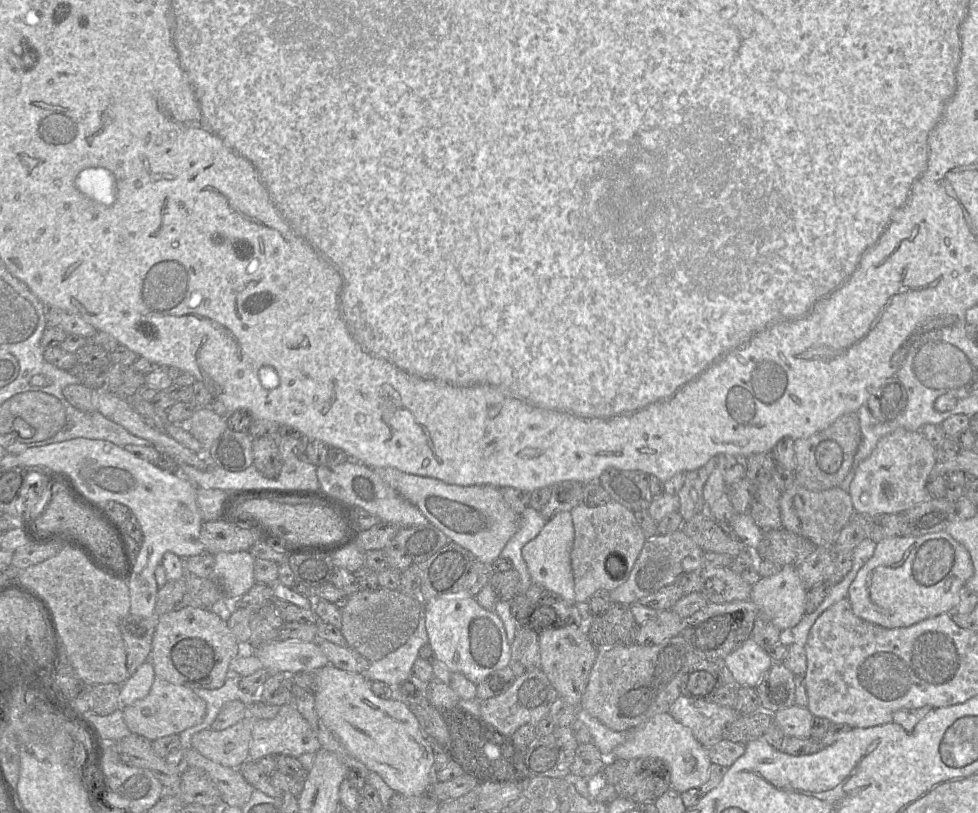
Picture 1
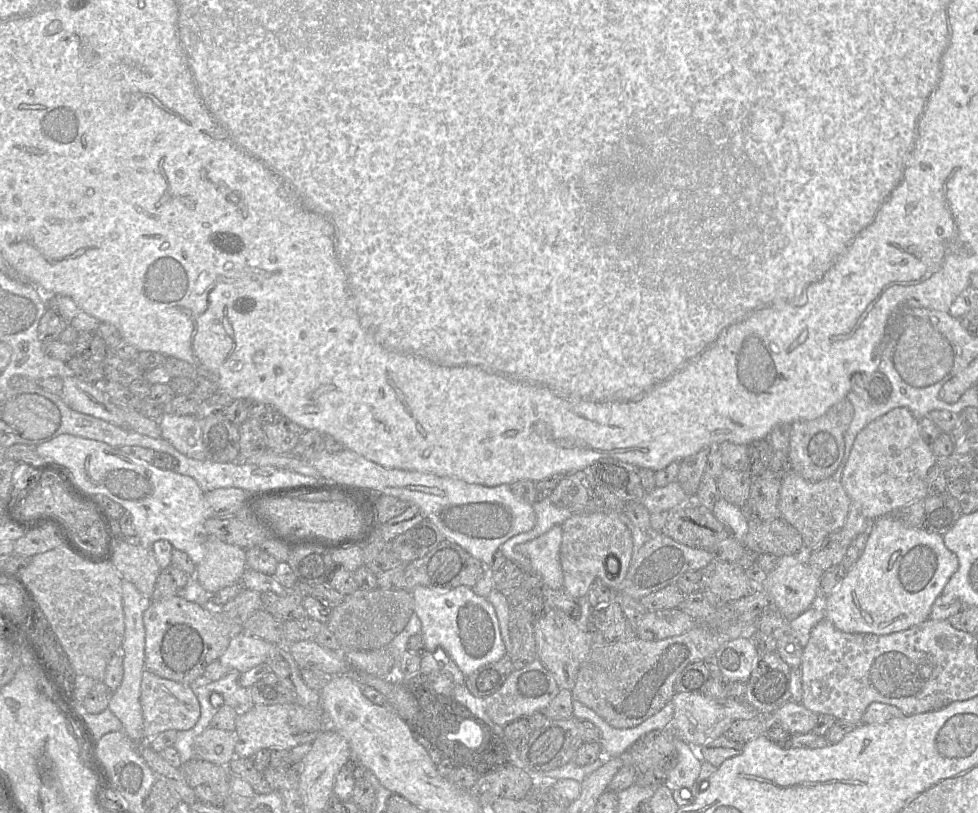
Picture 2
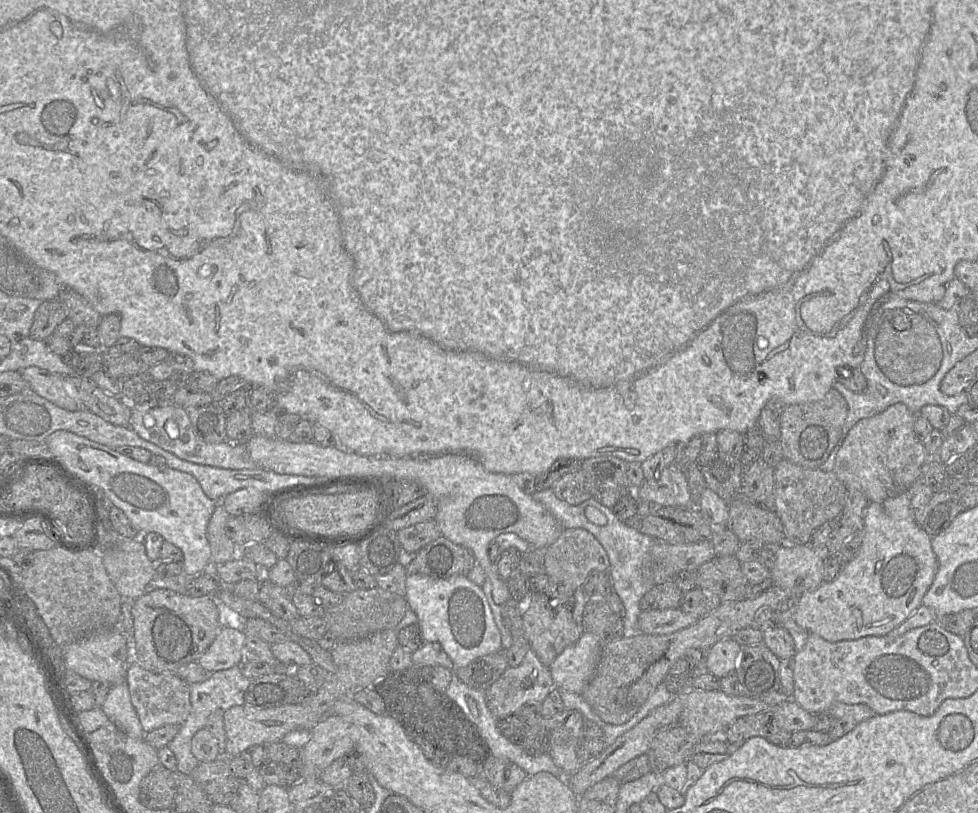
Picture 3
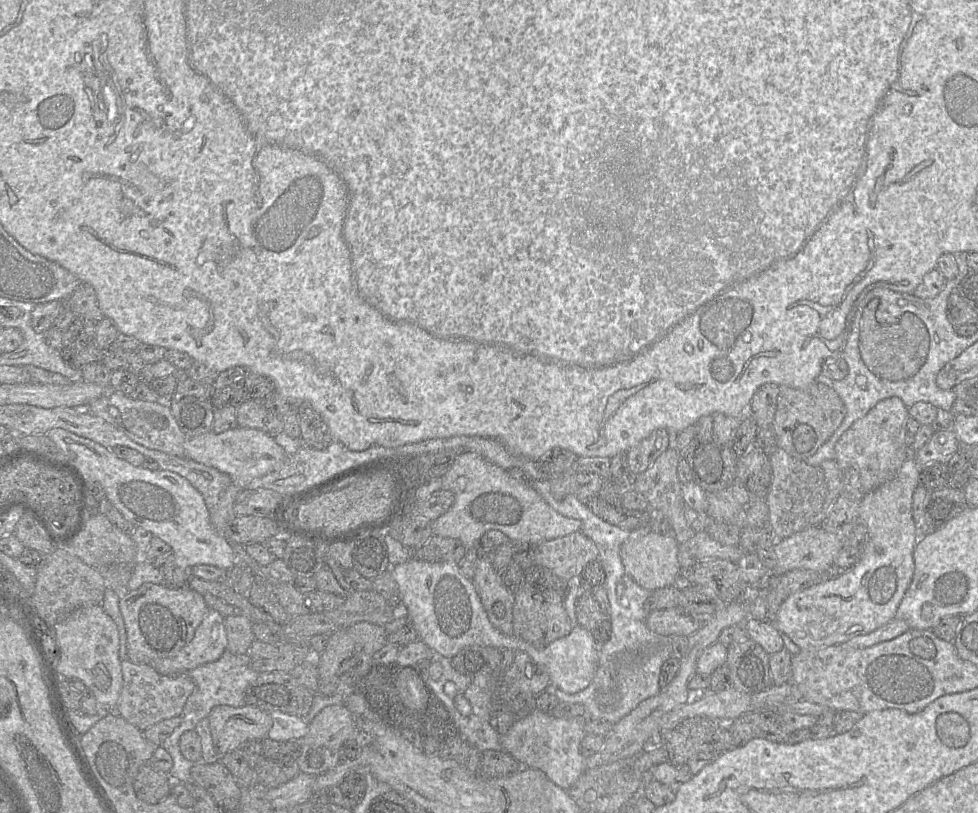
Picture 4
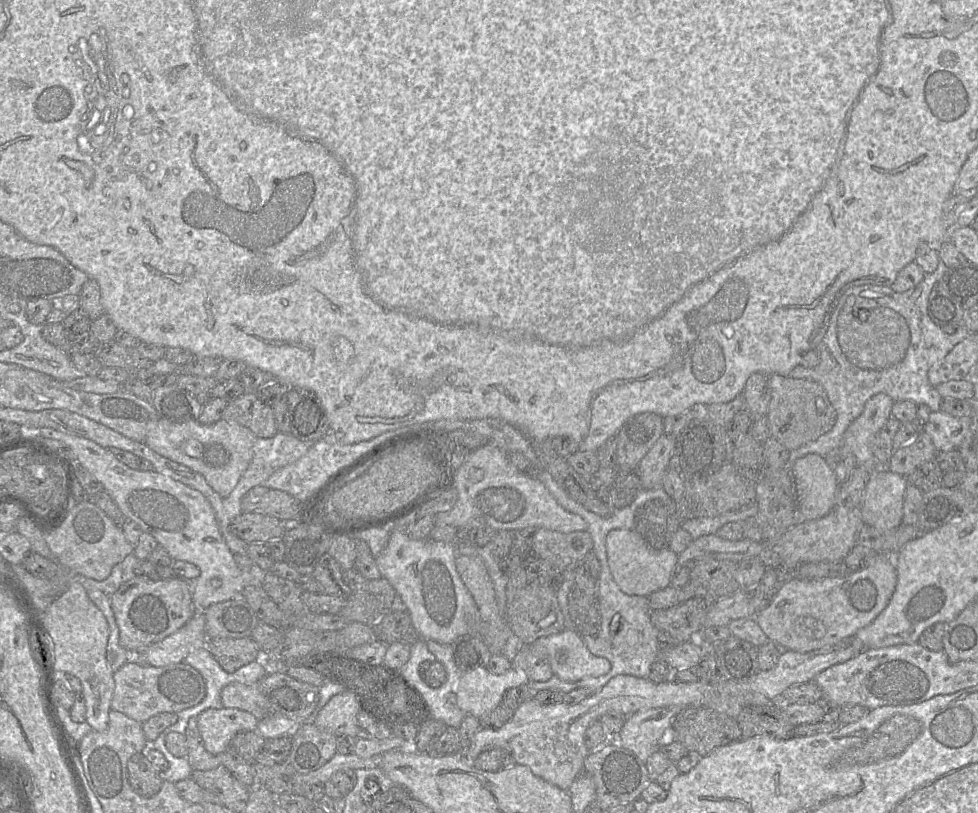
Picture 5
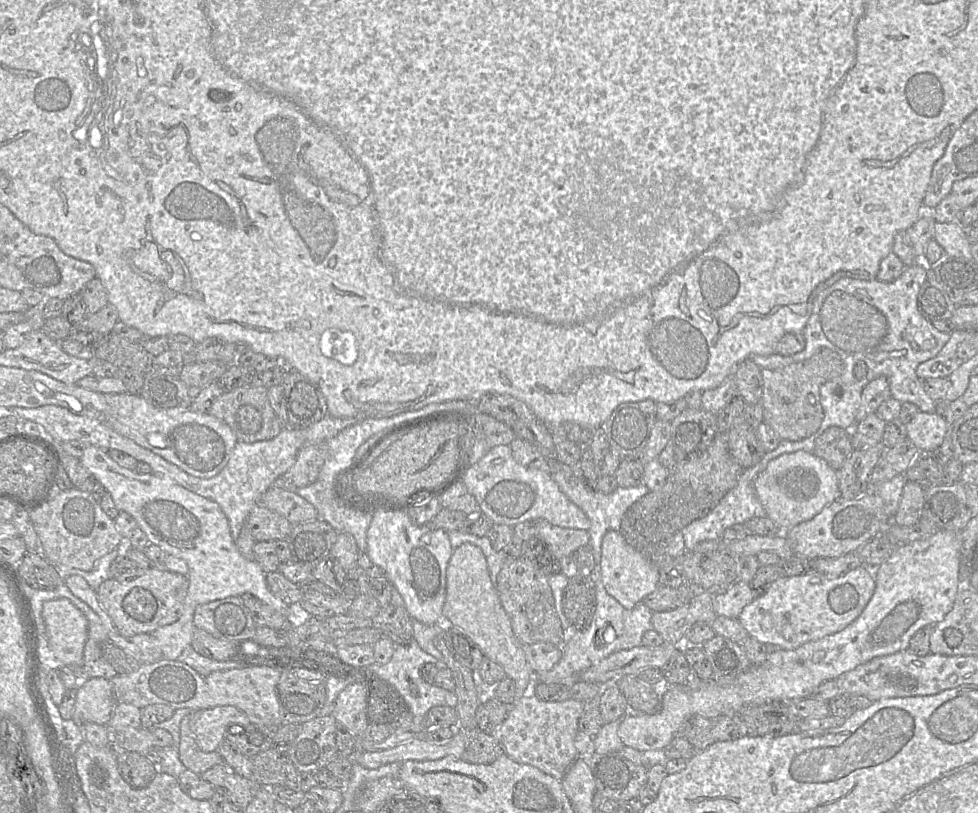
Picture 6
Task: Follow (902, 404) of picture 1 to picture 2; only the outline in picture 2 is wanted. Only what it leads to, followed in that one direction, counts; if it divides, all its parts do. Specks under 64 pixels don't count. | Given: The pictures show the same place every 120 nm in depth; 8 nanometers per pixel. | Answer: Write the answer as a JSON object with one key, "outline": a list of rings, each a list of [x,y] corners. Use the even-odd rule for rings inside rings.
{"outline":[[[880,371],[853,374],[851,377],[851,389],[871,404],[887,402],[892,392],[889,379]]]}

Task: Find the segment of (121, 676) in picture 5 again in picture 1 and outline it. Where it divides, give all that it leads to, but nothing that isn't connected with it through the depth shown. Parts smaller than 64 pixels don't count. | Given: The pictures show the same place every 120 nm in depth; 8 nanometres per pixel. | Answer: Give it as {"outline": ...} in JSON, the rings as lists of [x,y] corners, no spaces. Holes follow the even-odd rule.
{"outline":[[[155,677],[147,696],[123,708],[123,719],[132,734],[150,741],[179,735],[182,731],[202,722],[206,713],[206,703],[190,688],[175,685]]]}

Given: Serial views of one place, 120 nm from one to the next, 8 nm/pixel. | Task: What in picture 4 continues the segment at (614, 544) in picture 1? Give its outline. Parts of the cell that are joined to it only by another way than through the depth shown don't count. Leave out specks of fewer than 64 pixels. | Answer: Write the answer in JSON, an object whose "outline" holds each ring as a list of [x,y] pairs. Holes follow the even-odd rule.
{"outline":[[[581,531],[543,541],[536,545],[535,549],[535,564],[550,569],[554,574],[565,580],[579,576],[589,562],[598,559],[599,551],[595,543]]]}

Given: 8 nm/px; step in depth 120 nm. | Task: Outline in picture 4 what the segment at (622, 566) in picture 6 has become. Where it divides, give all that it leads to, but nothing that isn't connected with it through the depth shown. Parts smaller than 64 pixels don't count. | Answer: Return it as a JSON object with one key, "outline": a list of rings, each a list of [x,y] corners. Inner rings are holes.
{"outline":[[[649,527],[631,531],[629,538],[621,545],[620,557],[625,573],[639,586],[648,590],[673,586],[679,571],[678,542],[672,534],[659,534]]]}

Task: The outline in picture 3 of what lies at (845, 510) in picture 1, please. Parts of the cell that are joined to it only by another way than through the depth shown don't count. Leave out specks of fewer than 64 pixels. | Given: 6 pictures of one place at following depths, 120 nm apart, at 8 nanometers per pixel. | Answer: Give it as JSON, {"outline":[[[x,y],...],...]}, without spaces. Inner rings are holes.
{"outline":[[[784,458],[774,467],[774,478],[773,511],[781,519],[788,544],[809,545],[814,532],[845,509],[847,490],[833,472],[804,468]]]}

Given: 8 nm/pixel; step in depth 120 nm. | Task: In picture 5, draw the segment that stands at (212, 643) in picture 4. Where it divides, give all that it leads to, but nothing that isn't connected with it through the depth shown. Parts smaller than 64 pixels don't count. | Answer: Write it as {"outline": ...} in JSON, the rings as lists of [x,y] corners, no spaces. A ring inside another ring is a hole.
{"outline":[[[204,612],[193,617],[178,631],[144,650],[144,660],[152,667],[183,662],[186,656],[206,646]]]}

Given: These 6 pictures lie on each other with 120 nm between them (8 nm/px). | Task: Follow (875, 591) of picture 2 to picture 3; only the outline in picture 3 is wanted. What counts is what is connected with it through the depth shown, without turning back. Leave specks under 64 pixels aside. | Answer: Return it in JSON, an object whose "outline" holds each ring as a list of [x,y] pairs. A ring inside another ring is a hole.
{"outline":[[[910,491],[880,503],[869,503],[863,512],[862,521],[864,538],[853,560],[835,580],[822,582],[816,589],[801,595],[789,607],[789,613],[801,628],[829,642],[886,636],[922,606],[923,597],[938,569],[938,561],[931,546],[932,537],[913,517]]]}

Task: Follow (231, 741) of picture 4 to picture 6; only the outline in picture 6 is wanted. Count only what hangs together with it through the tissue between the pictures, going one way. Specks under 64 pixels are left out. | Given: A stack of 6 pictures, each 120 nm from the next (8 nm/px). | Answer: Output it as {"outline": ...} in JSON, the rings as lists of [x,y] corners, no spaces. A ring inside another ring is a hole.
{"outline":[[[229,705],[199,709],[188,716],[190,716],[190,728],[203,752],[217,751],[225,739],[225,732],[230,724],[248,725],[250,723],[243,711]]]}

